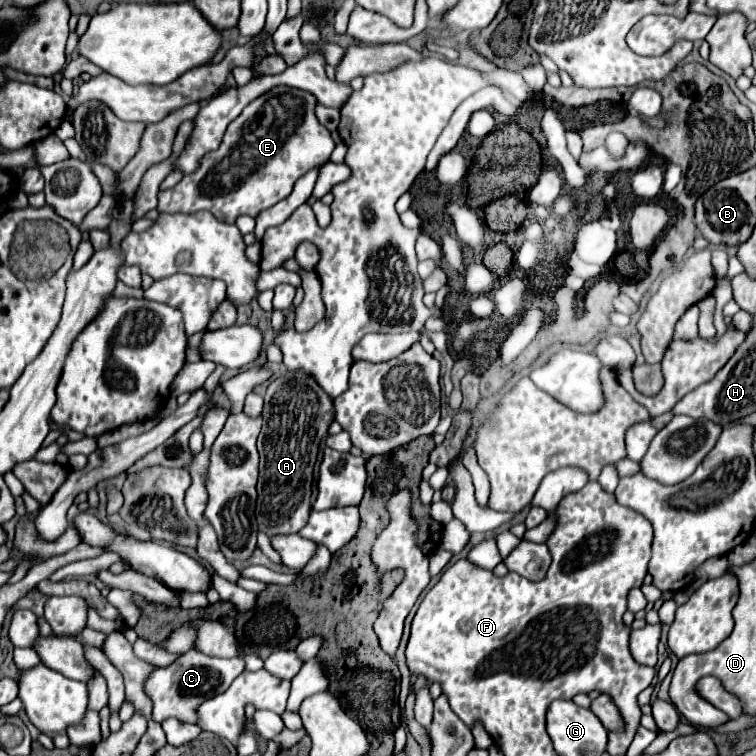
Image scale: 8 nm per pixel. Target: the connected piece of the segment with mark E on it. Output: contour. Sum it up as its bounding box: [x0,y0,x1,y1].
[158,87,334,223]

